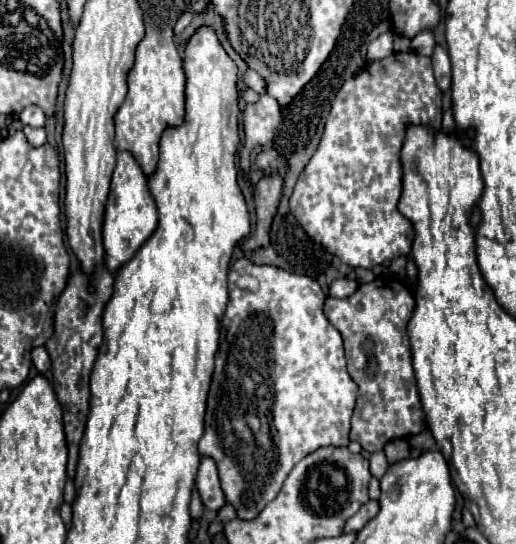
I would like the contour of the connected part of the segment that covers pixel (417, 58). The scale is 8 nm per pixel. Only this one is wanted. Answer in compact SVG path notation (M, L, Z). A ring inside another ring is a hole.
M405 51L405 53L395 53L391 57L385 57L385 59L379 59L379 61L373 61L369 63L361 73L357 73L355 77L351 77L349 81L345 81L345 85L341 87L341 93L337 93L333 105L331 105L331 113L329 113L329 121L325 125L325 133L321 137L321 145L317 149L317 153L311 157L309 165L303 169L295 189L293 189L293 195L291 195L291 213L297 217L297 221L303 225L305 233L321 243L329 253L337 255L343 263L351 265L351 267L375 267L387 259L395 259L395 257L401 257L401 255L409 255L411 251L411 243L413 243L413 225L409 219L405 219L399 209L397 209L397 201L399 201L399 195L401 195L401 165L399 165L399 151L401 151L401 143L403 143L403 137L405 137L405 123L429 123L433 127L441 127L441 89L435 81L435 75L433 75L433 67L431 67L431 57L425 57L425 55L419 55L419 53L413 53L413 51Z

